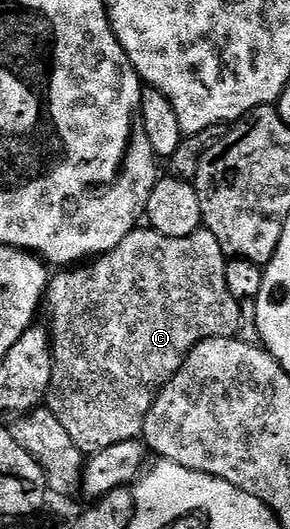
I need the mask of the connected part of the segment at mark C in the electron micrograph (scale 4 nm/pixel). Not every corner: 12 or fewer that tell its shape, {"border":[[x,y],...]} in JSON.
{"border":[[131,231],[49,278],[46,406],[85,456],[140,439],[239,336],[218,237]]}

